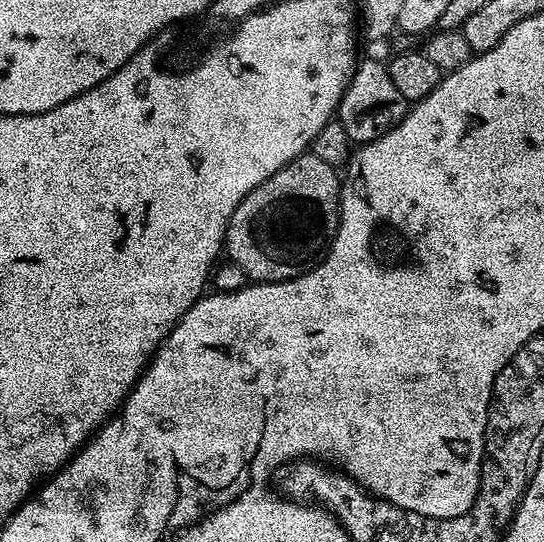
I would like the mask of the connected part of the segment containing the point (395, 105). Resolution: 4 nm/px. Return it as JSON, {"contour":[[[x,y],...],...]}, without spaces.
{"contour":[[[359,60],[350,76],[348,87],[338,104],[336,119],[348,131],[351,142],[365,143],[382,137],[386,132],[406,118],[408,102],[400,90],[392,84],[386,65],[378,61]]]}

